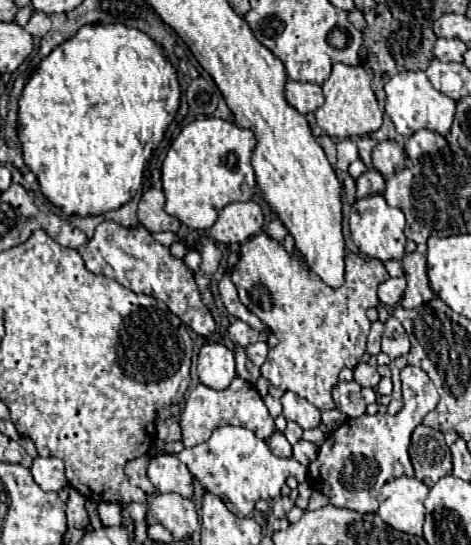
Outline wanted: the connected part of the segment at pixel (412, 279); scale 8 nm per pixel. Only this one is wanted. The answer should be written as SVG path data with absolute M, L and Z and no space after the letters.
M419 251L409 253L407 257L403 257L401 265L403 265L403 271L405 271L405 279L407 279L405 303L401 301L401 305L405 305L405 307L419 307L425 301L431 301L435 297L435 293L429 287L425 255L421 255Z

